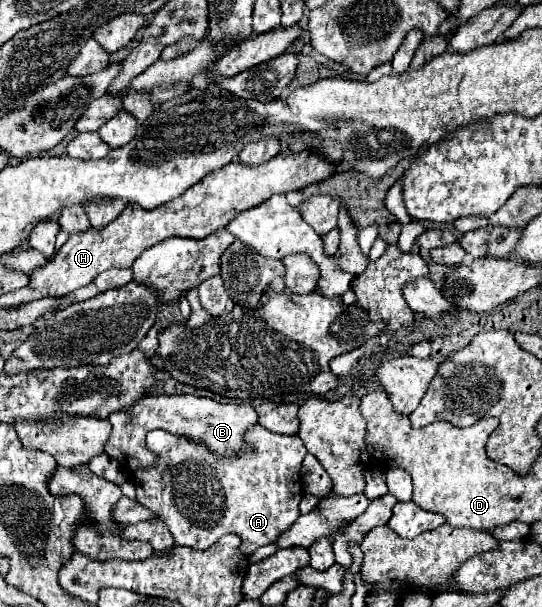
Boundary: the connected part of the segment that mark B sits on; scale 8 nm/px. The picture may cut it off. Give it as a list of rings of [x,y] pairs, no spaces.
[[[150,395],[140,399],[132,407],[132,417],[128,413],[112,413],[112,435],[106,443],[106,453],[114,455],[120,465],[122,459],[130,469],[150,469],[156,465],[158,457],[146,447],[148,429],[164,429],[172,435],[186,435],[196,443],[202,443],[216,457],[236,457],[236,453],[244,453],[248,443],[244,439],[246,431],[258,423],[258,415],[252,405],[236,405],[236,403],[220,403],[210,397],[196,395]]]

